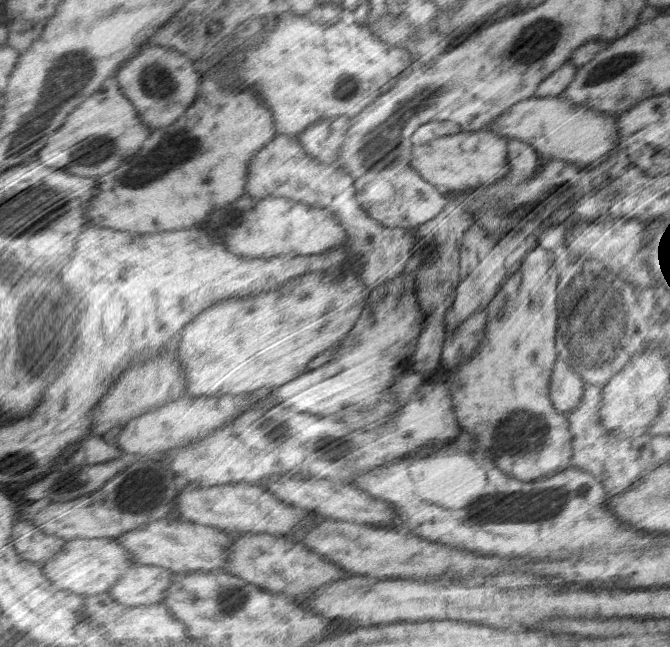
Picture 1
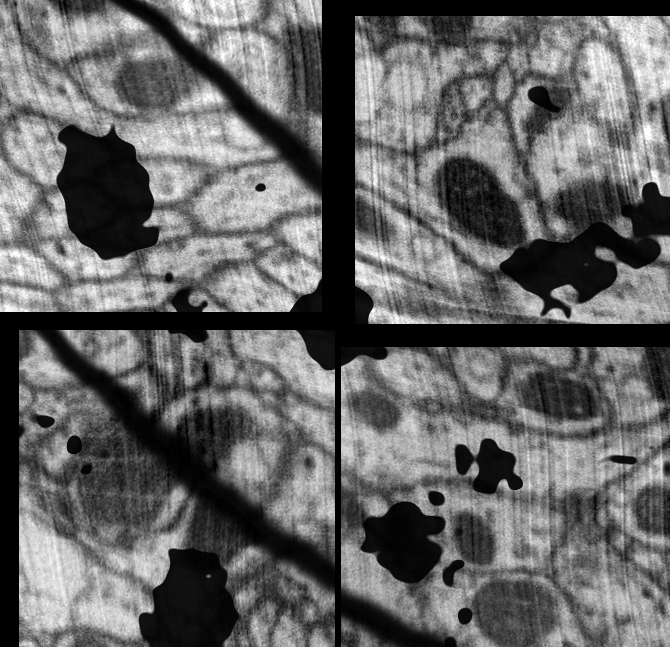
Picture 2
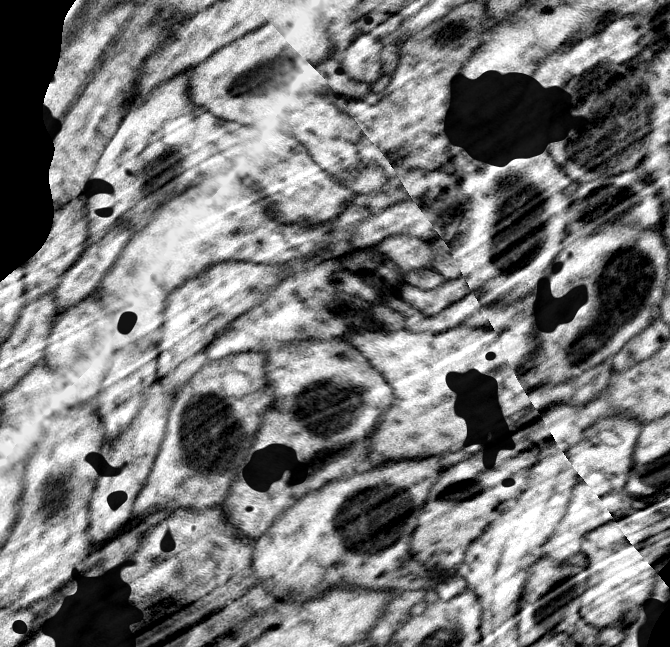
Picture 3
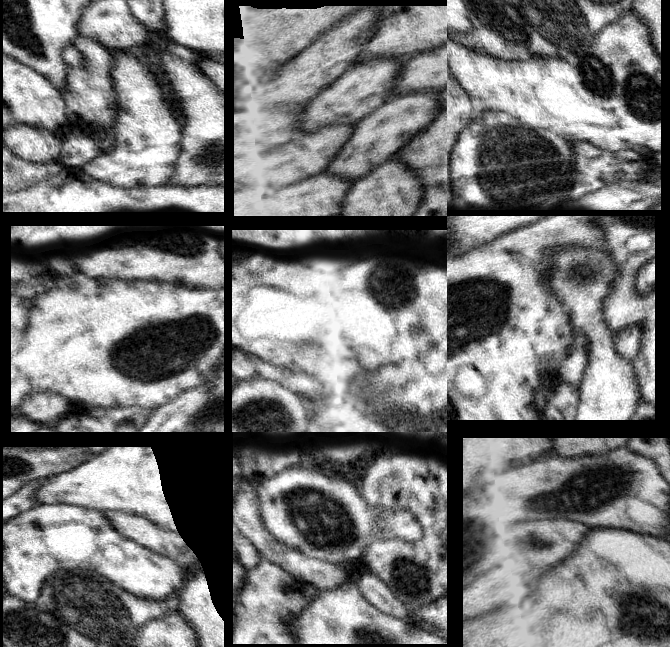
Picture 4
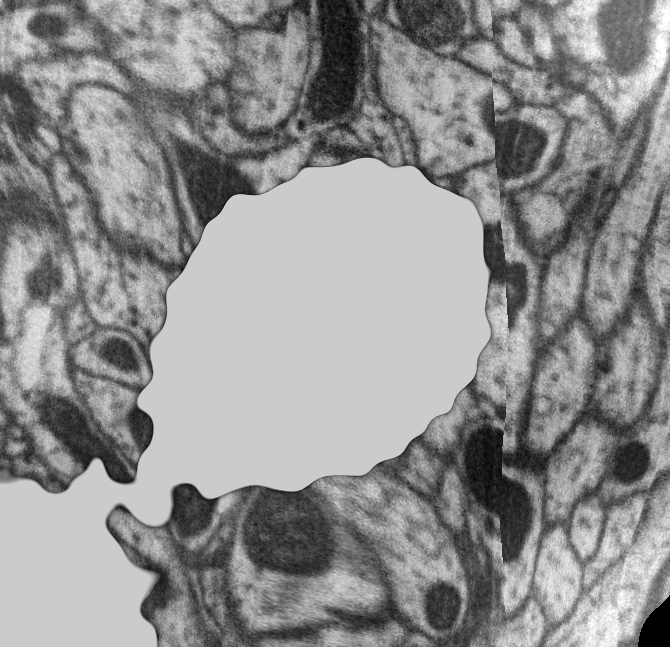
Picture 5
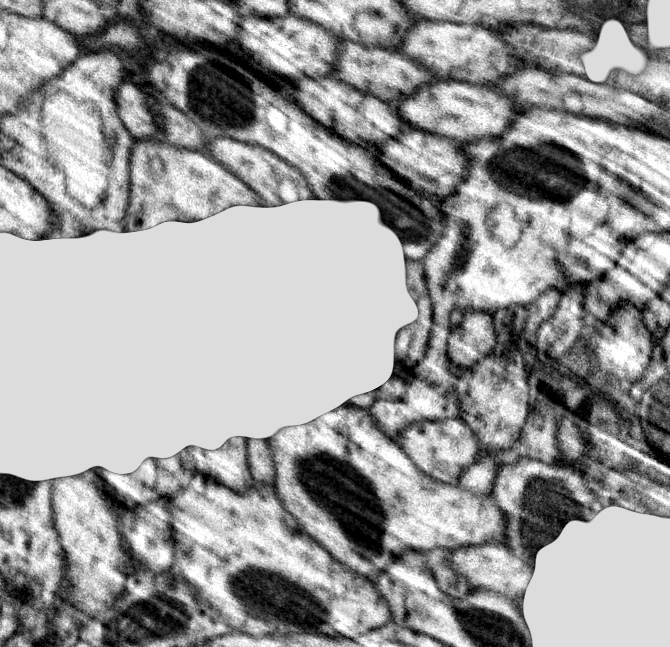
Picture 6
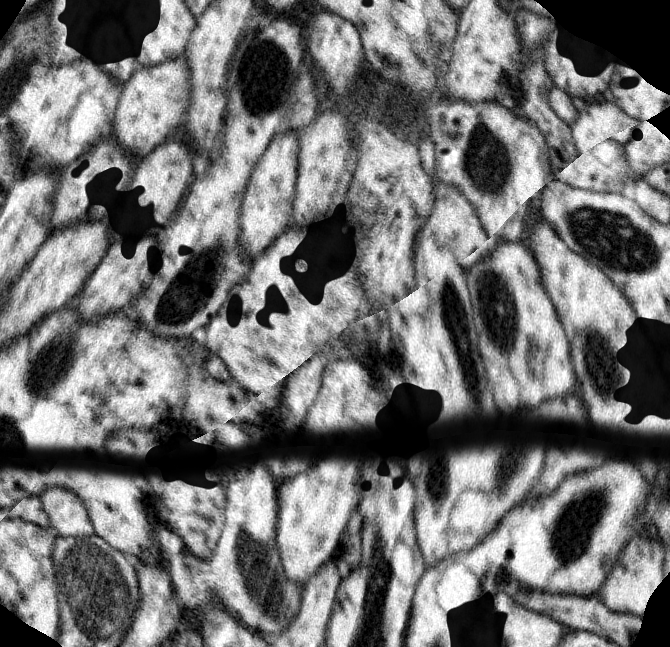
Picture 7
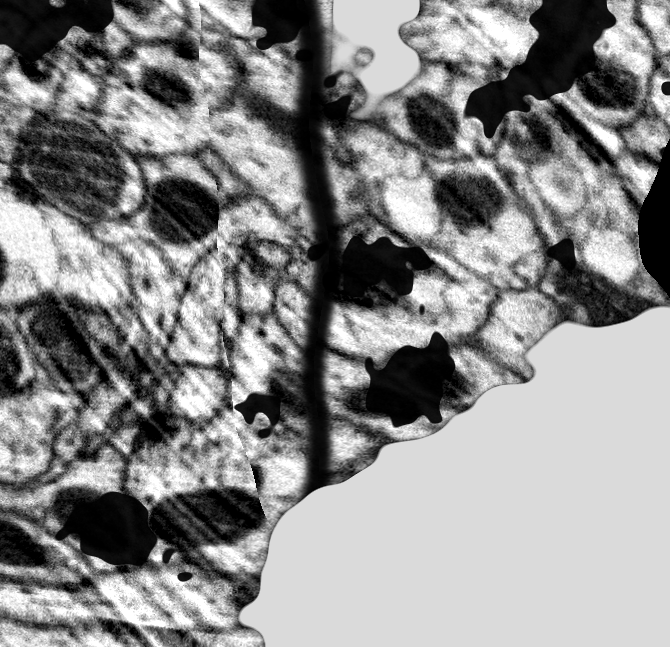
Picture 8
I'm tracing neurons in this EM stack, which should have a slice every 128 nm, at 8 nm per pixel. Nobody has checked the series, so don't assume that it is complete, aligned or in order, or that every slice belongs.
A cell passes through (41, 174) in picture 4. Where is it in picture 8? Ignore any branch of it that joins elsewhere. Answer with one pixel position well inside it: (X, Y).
(344, 386)

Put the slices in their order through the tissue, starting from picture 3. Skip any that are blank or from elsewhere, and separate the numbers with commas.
3, 2, 8, 4, 6, 7, 1, 5

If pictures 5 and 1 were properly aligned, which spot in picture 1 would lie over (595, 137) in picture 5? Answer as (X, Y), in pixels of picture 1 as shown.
(547, 504)

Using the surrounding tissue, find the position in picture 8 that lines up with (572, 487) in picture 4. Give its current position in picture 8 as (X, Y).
(354, 409)

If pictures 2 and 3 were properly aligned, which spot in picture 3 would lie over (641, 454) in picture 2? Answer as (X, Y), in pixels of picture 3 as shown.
(487, 641)

